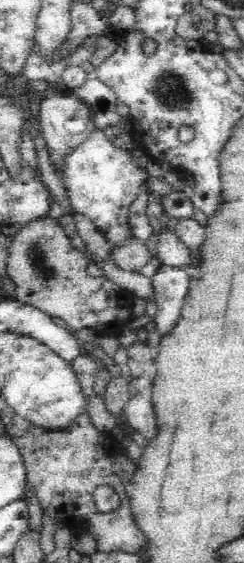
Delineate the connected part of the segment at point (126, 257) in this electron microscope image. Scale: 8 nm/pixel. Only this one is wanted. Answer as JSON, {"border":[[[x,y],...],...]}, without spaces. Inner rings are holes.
{"border":[[[128,236],[118,243],[109,243],[109,257],[113,259],[124,271],[140,272],[151,259],[146,244],[142,243],[136,236]]]}

